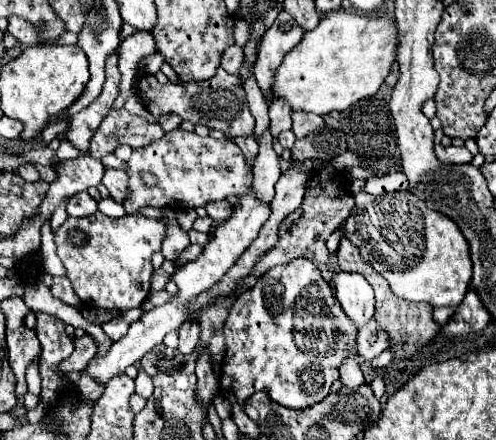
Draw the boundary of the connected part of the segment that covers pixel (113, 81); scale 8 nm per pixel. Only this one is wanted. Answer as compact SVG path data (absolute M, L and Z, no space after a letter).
M117 55L107 57L105 73L107 73L107 81L103 85L101 95L91 103L91 107L87 107L81 113L77 113L75 117L71 117L69 127L65 131L65 139L85 155L89 153L89 139L91 139L95 127L99 127L101 119L111 111L115 99L119 97L121 73L117 69Z

